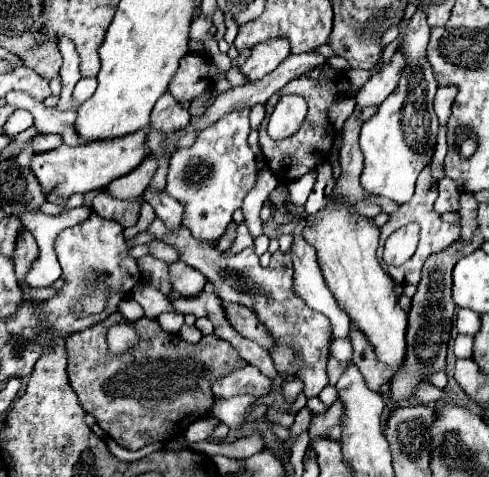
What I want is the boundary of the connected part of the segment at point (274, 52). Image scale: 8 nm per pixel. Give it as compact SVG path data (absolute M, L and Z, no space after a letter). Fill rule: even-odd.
M276 38L270 42L256 44L250 50L250 56L240 66L240 72L248 78L248 82L258 82L266 74L274 72L290 54L290 44L286 38Z

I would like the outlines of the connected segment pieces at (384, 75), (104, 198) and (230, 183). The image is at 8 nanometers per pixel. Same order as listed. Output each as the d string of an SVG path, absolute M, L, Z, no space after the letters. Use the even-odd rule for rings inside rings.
M396 52L388 66L384 66L378 74L374 74L356 94L356 106L362 110L366 106L378 106L382 104L390 92L398 86L400 70L404 68L404 56Z
M98 192L94 198L94 204L92 204L92 210L96 214L100 214L108 220L116 220L124 228L128 228L138 222L140 202L142 202L142 196L134 198L134 200L116 200L116 198L108 196L106 192Z
M246 108L228 112L214 126L202 130L192 146L178 148L170 158L166 192L184 206L182 224L194 238L218 240L232 220L232 212L240 208L242 198L256 182L256 158L246 144L248 112Z

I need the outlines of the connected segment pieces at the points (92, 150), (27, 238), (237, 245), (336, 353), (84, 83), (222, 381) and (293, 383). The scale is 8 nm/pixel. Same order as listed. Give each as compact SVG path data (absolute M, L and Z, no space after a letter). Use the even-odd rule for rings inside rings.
M138 130L120 138L96 140L92 144L82 146L66 146L62 144L56 150L34 154L32 158L32 172L36 174L40 186L46 194L54 192L58 196L72 196L72 194L86 194L92 190L106 188L112 180L132 172L144 162L144 150L148 150L148 136L146 130Z
M22 230L20 236L16 238L16 250L14 250L14 266L16 266L16 276L18 282L24 284L24 274L28 272L32 260L38 256L38 246L30 230Z
M242 222L240 226L238 226L238 230L236 230L238 234L236 234L236 242L234 242L234 246L228 250L228 252L240 252L240 250L244 250L246 246L252 246L252 234L250 234L250 230L248 230L248 224L246 222Z
M335 339L330 346L330 353L340 361L352 359L353 348L349 339Z
M82 78L74 88L74 98L78 98L78 104L86 100L86 96L92 96L96 90L96 78Z
M244 366L244 368L236 368L230 370L226 376L218 378L212 384L212 392L224 398L230 398L234 394L268 394L272 386L272 380L268 376L264 376L260 370L256 370L254 366Z
M288 380L282 384L282 396L286 402L294 402L298 398L298 394L302 392L304 384L300 380Z

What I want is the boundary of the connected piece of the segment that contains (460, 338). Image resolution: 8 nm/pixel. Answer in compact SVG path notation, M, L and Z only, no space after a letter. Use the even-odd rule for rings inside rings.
M458 334L454 340L454 354L456 358L470 358L472 356L472 336Z

